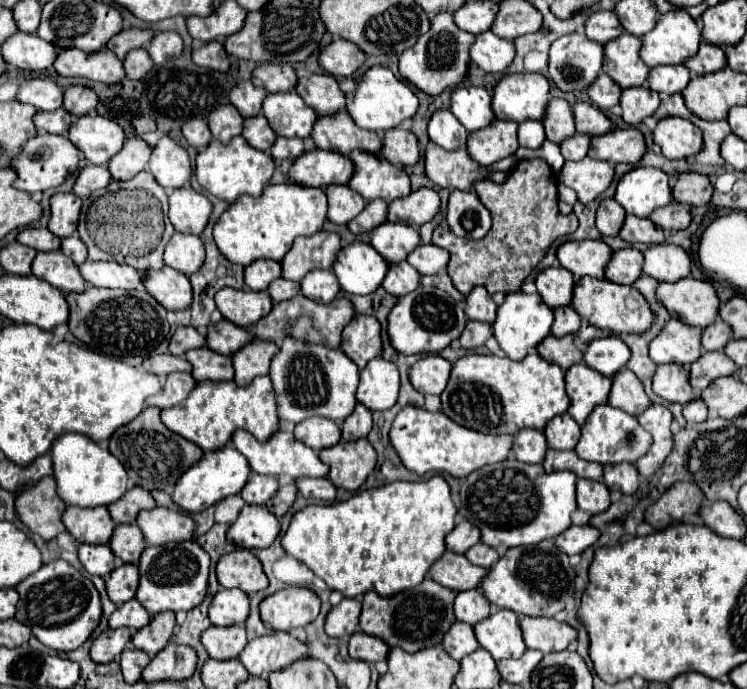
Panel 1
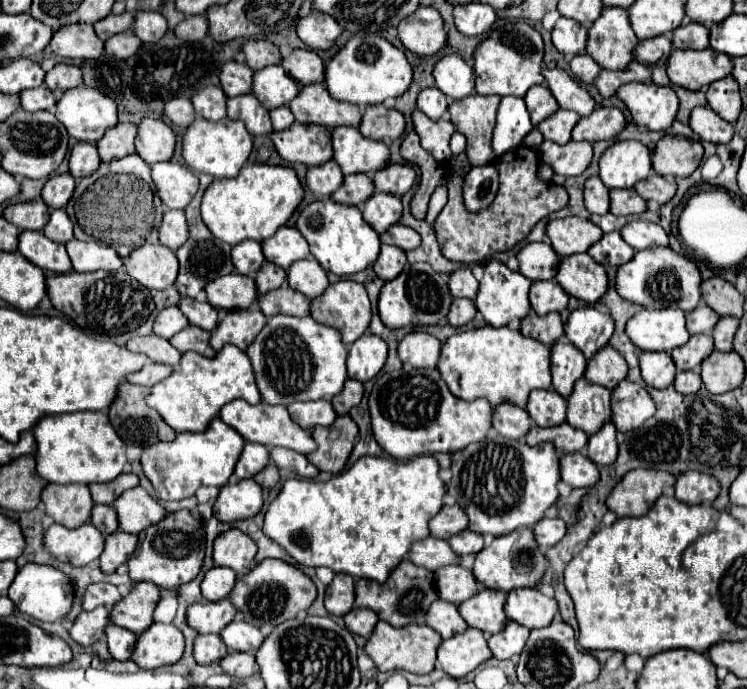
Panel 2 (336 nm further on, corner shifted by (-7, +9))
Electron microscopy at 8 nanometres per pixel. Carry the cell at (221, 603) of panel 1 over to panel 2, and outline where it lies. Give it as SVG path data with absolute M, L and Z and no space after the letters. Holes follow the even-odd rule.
M216 566L206 572L200 588L202 588L202 596L206 600L218 602L218 600L224 600L232 592L234 584L236 584L236 574L230 568Z

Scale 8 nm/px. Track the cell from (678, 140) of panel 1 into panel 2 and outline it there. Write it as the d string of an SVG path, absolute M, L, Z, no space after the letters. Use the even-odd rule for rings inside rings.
M624 84L618 98L628 106L634 122L648 130L668 130L678 114L678 96L656 84Z

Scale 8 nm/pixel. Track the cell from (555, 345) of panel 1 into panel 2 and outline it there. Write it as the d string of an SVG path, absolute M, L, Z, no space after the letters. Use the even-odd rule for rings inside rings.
M552 312L548 316L526 316L522 320L522 334L530 336L546 346L554 346L560 336L564 336L564 322L560 318L560 314Z

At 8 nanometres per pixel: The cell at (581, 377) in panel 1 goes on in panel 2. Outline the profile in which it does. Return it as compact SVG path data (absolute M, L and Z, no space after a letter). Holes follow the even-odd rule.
M556 342L552 346L552 386L554 390L568 398L574 390L576 380L580 380L586 372L588 360L584 354L568 344L568 342Z

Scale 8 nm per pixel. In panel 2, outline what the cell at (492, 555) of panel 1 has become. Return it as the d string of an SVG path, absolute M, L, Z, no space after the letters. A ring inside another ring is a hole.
M466 530L466 532L460 532L458 536L452 536L448 540L448 544L452 546L452 550L456 554L460 554L459 565L472 569L476 554L484 548L484 538L482 538L482 534Z

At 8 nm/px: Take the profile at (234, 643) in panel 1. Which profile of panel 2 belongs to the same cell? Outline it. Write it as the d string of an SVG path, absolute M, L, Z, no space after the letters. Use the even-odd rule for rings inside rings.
M200 600L196 606L188 610L188 624L198 634L220 634L234 618L238 610L232 606L230 600L220 602L206 602Z

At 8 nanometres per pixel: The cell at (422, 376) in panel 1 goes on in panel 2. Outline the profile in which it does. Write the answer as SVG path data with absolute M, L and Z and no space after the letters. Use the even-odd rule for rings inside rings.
M412 332L402 338L398 344L398 356L402 362L410 362L416 368L436 368L440 358L442 344L426 334L426 332Z

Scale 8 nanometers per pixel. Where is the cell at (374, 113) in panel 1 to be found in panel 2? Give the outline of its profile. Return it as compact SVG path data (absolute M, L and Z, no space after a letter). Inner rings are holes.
M356 36L328 62L326 86L332 98L356 104L360 108L370 104L382 104L386 98L398 98L410 88L412 66L402 50L394 48L380 36Z

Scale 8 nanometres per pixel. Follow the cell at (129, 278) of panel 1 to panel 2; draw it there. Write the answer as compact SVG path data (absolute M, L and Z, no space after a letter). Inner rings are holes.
M74 238L66 244L66 250L76 272L116 272L124 268L124 260L118 256L118 252L112 246L104 246L100 242L80 242Z

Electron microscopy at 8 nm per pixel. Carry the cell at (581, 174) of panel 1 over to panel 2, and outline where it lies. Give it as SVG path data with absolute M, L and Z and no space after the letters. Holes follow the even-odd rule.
M548 140L542 142L540 146L542 160L554 168L556 174L562 176L580 176L592 162L592 144L590 142L574 142L570 140L568 144L552 144Z

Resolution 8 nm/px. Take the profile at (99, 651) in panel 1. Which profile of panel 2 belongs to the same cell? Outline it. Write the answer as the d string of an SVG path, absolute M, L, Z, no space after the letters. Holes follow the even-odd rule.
M104 606L96 608L92 612L82 612L74 620L70 636L80 646L90 646L104 636L104 630L108 624L110 624L110 616L108 616L108 610Z

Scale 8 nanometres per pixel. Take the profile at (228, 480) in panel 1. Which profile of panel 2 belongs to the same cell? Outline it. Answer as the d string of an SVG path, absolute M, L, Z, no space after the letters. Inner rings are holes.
M216 418L206 432L180 432L174 442L156 442L144 448L142 468L160 500L184 500L194 496L200 486L226 486L234 474L244 444L244 438L232 426Z

